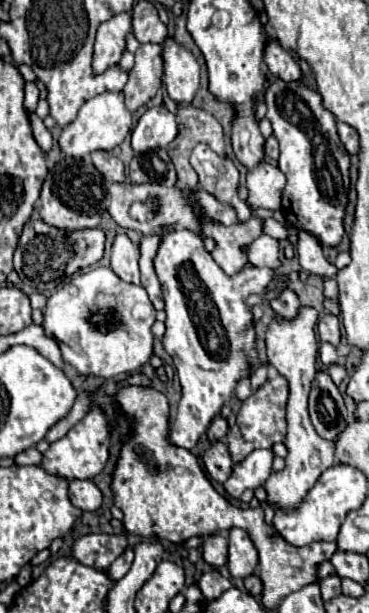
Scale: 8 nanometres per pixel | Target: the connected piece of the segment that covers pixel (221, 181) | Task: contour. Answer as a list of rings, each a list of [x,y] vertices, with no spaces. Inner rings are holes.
[[[199,143],[191,153],[191,165],[199,175],[199,185],[207,193],[215,195],[221,203],[231,203],[239,215],[239,223],[251,217],[251,209],[237,195],[239,171],[227,155],[217,155],[205,143]]]

